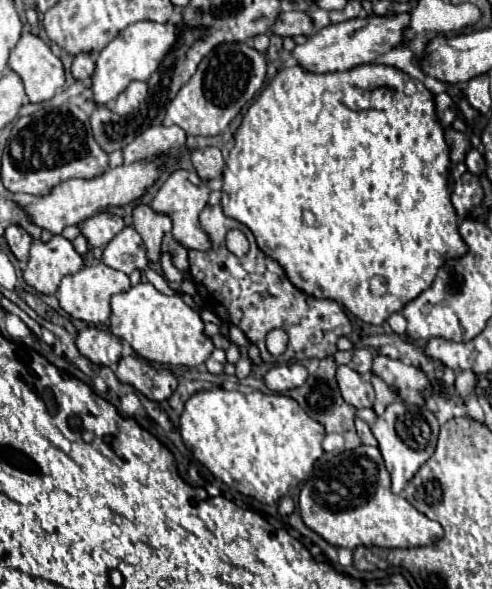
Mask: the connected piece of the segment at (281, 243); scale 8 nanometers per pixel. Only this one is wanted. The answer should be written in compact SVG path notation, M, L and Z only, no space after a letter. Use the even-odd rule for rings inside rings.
M362 64L352 70L332 72L332 74L312 74L312 72L304 72L300 66L280 70L252 102L252 106L242 118L242 126L236 132L236 144L226 158L222 208L228 218L238 220L252 230L258 248L284 268L288 280L298 290L314 298L334 300L342 304L346 310L350 310L362 322L376 324L376 326L380 326L384 320L388 320L390 314L400 312L410 300L414 300L424 290L428 290L440 266L444 266L450 258L464 256L468 250L468 246L462 242L458 234L458 216L454 214L454 206L450 202L450 158L448 158L448 146L444 140L442 126L436 118L434 96L424 88L422 82L410 78L408 74L392 66ZM408 82L414 82L416 86L414 94L406 94ZM372 276L384 276L388 282L388 292L382 298L372 296L368 290L368 282Z

